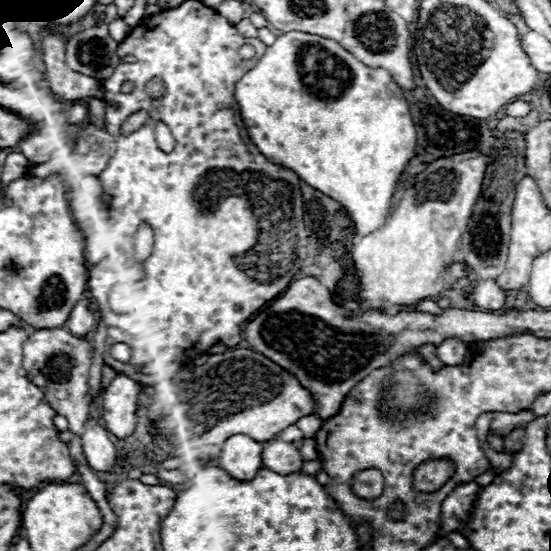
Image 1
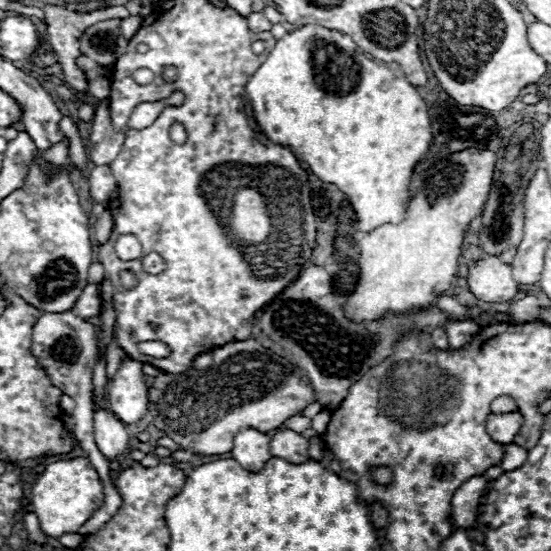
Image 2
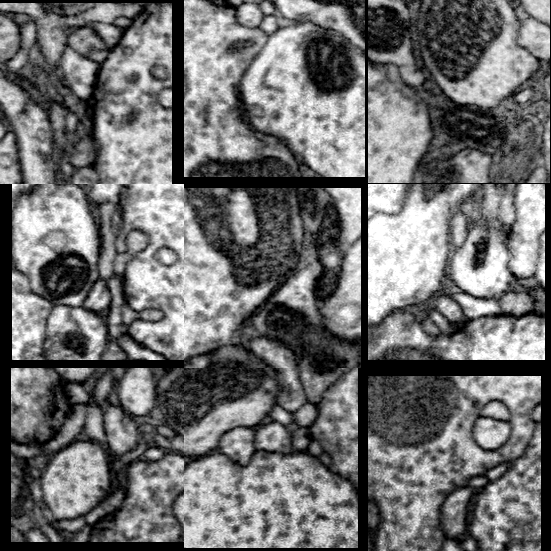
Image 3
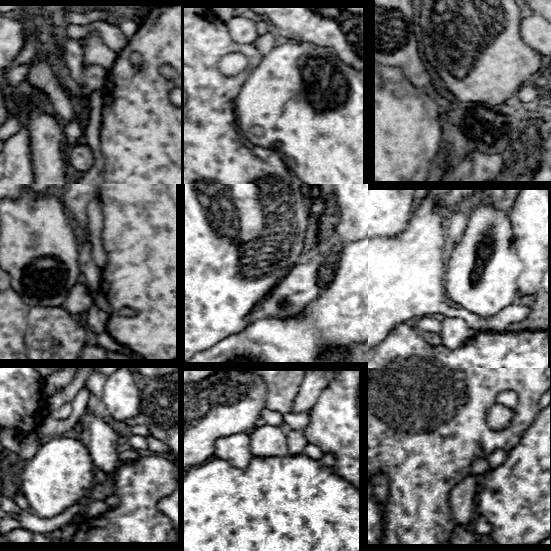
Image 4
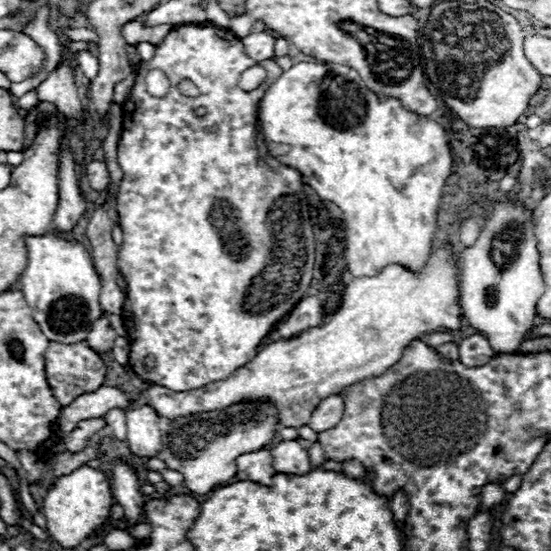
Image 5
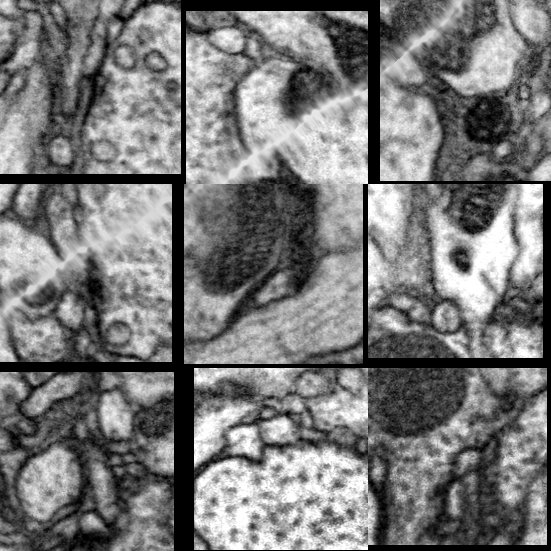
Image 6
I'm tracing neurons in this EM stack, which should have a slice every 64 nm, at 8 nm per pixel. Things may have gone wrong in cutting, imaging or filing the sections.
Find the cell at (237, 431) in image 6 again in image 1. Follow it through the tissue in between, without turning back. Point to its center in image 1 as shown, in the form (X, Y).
(243, 456)

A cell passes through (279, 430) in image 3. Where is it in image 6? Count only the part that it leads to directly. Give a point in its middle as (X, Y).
(281, 431)

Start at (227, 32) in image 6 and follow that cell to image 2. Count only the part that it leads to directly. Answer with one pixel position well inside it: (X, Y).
(259, 23)

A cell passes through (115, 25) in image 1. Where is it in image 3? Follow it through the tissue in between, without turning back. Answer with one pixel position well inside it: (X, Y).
(112, 35)

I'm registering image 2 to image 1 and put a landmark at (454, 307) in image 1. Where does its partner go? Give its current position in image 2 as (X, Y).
(467, 299)

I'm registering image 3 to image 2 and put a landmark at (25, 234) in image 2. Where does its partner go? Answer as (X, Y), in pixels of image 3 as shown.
(36, 226)

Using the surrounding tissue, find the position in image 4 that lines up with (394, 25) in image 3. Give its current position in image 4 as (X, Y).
(402, 23)

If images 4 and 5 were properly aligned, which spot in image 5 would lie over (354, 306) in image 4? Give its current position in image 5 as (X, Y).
(370, 335)

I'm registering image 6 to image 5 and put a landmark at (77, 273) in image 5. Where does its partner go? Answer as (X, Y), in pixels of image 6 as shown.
(38, 252)

